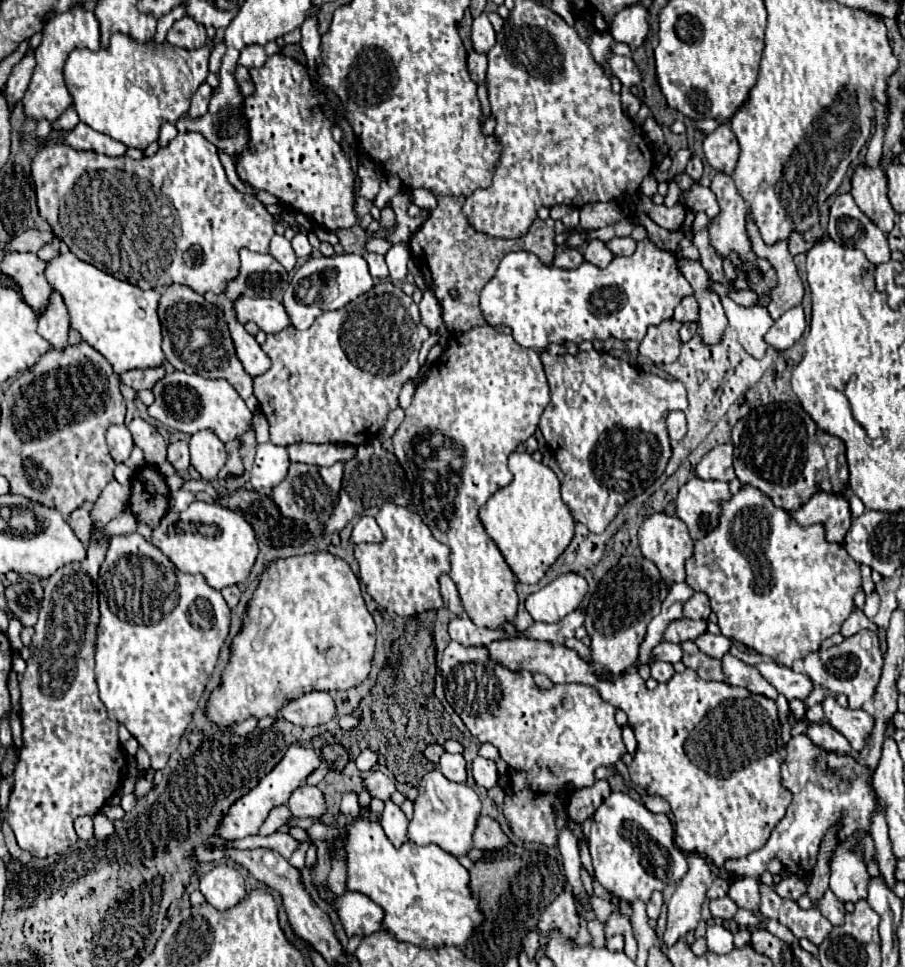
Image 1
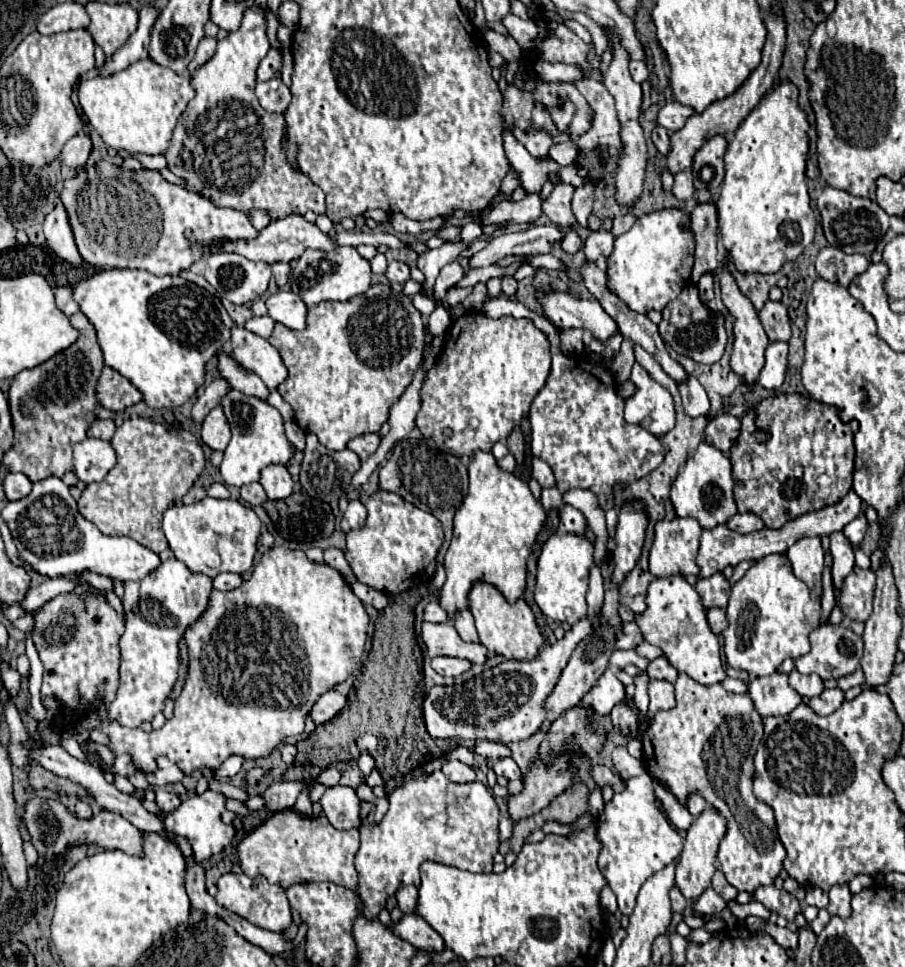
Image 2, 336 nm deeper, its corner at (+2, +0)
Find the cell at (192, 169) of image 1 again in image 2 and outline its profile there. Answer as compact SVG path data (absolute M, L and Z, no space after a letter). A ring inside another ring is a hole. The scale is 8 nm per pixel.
M101 160L101 166L81 170L75 178L67 180L61 202L69 206L79 254L97 268L137 268L155 276L179 274L205 256L205 252L191 250L191 242L213 238L237 240L257 234L249 218L239 210L217 208L207 198L169 184L155 170L125 172L121 166L105 160Z

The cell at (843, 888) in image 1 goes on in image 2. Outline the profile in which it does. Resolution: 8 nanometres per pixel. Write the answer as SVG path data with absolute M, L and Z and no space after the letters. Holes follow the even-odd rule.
M833 886L829 890L829 906L827 912L831 916L839 916L839 918L847 918L851 914L851 892L849 886Z

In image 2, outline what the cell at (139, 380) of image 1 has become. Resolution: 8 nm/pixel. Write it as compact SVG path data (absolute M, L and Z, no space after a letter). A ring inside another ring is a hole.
M103 366L101 376L95 384L95 398L99 406L111 412L121 412L127 406L141 402L141 392L119 372L115 372L109 366Z

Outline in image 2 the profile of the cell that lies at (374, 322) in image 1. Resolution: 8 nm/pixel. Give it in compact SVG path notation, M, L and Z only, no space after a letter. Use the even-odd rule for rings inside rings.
M375 284L365 294L345 302L319 302L309 310L309 322L303 330L291 330L283 324L275 324L269 342L279 350L289 378L277 388L277 392L293 406L297 424L311 434L317 434L319 442L329 450L345 450L347 442L357 434L379 432L389 418L391 406L399 400L413 370L423 358L423 320L411 298L395 292L387 284Z

